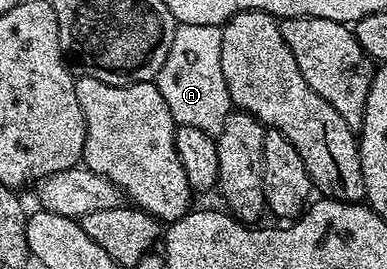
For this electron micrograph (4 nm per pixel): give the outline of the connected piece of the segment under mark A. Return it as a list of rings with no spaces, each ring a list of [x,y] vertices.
[[[178,24],[175,27],[172,50],[168,50],[168,58],[156,77],[175,125],[196,126],[196,130],[211,134],[217,134],[224,126],[224,118],[232,110],[232,105],[224,82],[224,70],[220,70],[221,37],[222,30],[217,24]]]

